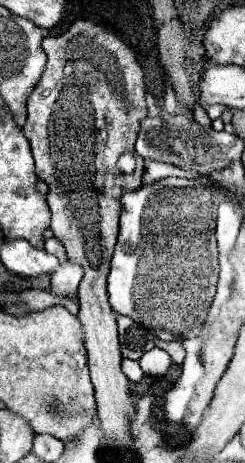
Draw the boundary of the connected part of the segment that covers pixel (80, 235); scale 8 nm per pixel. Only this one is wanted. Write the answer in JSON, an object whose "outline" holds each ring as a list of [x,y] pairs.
{"outline":[[[74,20],[62,34],[48,36],[42,40],[42,48],[48,56],[46,70],[28,98],[28,120],[24,124],[24,136],[30,142],[32,156],[36,160],[36,176],[48,186],[48,206],[52,212],[52,232],[58,236],[68,252],[68,260],[80,264],[84,278],[78,286],[78,318],[84,326],[84,344],[88,350],[88,364],[92,386],[96,392],[96,406],[102,430],[116,442],[128,440],[128,416],[132,414],[132,400],[128,390],[128,378],[120,370],[120,344],[116,330],[116,314],[108,304],[106,296],[106,276],[110,270],[110,258],[114,252],[118,236],[118,218],[120,218],[120,196],[122,192],[136,190],[142,184],[144,160],[138,158],[130,172],[118,168],[120,156],[134,152],[136,134],[140,120],[146,116],[146,84],[144,72],[136,60],[136,54],[114,34],[108,34],[104,26],[98,26],[90,20]]]}

